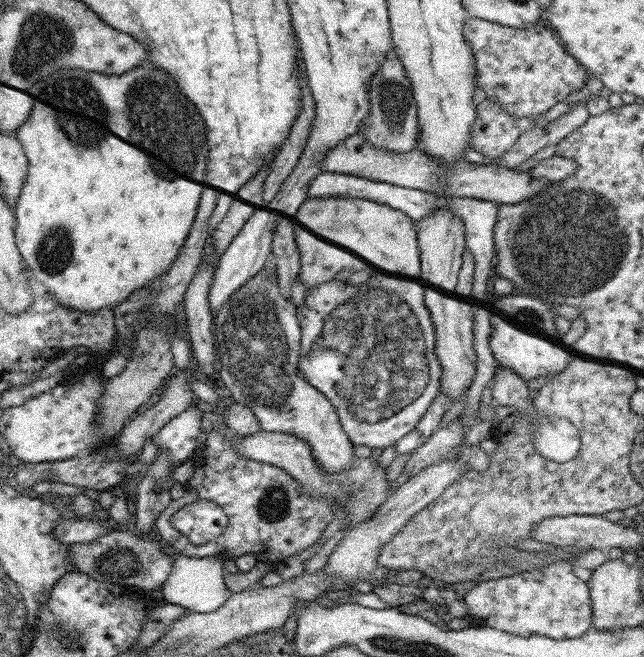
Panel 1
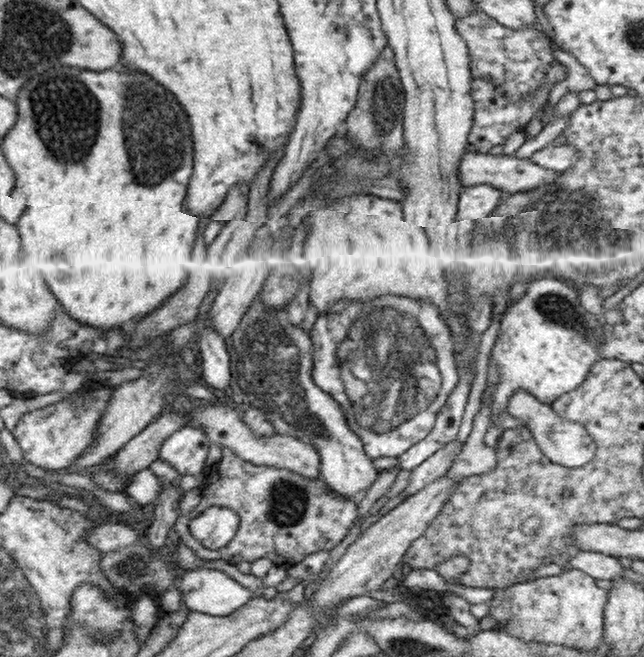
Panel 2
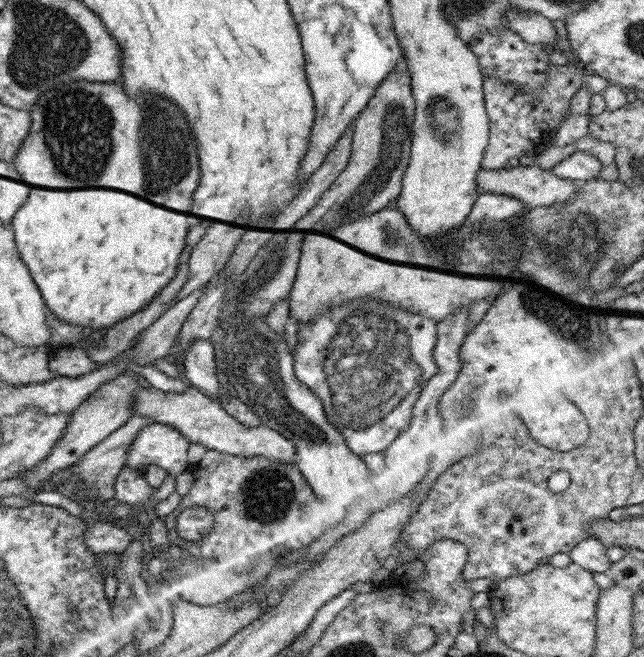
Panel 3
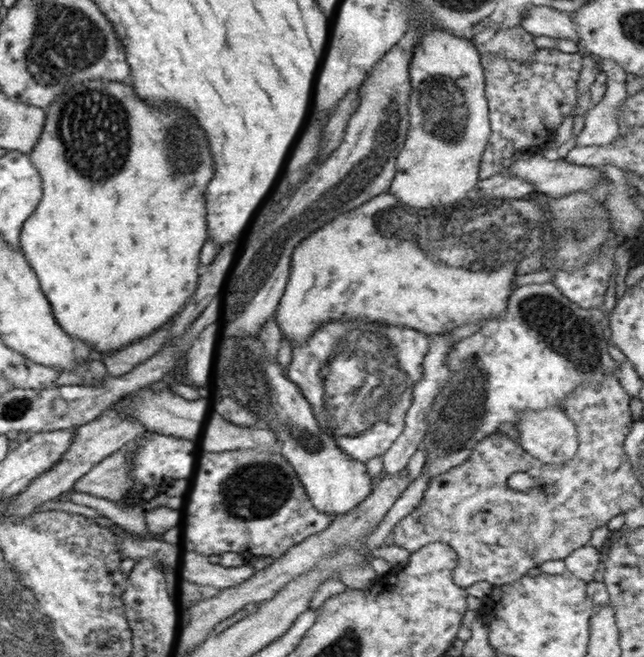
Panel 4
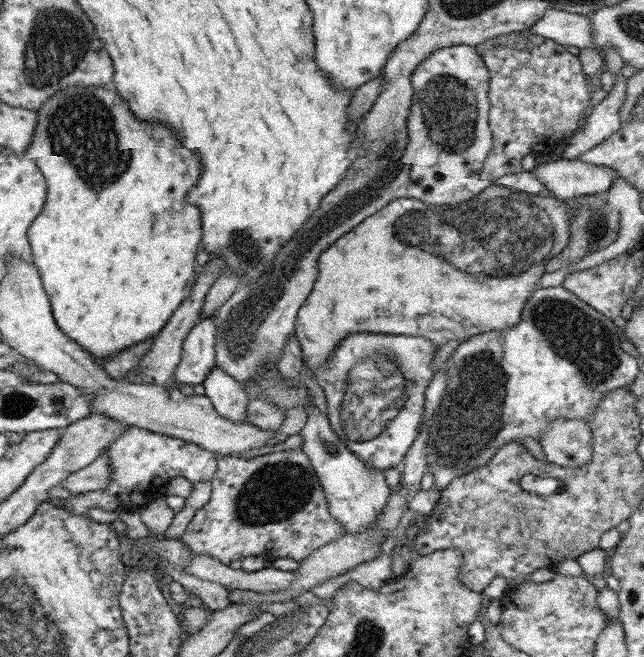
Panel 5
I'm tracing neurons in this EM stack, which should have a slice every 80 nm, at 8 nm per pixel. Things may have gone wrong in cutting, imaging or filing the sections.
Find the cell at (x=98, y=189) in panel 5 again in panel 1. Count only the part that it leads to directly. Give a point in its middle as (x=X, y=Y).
(x=118, y=153)

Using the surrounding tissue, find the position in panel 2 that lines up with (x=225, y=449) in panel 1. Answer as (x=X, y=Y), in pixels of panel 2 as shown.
(x=238, y=456)

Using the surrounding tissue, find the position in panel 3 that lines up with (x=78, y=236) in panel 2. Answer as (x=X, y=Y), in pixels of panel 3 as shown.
(x=70, y=226)

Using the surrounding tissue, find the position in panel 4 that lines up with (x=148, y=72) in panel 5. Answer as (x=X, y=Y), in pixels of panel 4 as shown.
(x=165, y=76)

